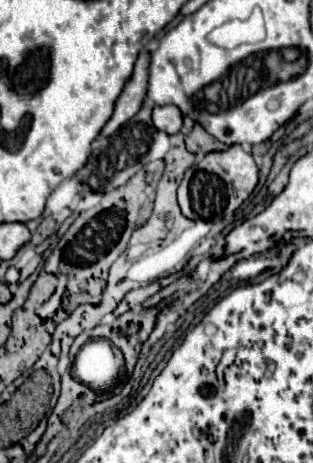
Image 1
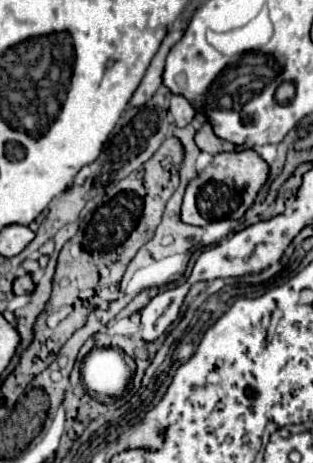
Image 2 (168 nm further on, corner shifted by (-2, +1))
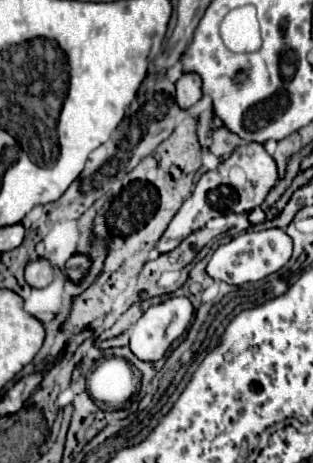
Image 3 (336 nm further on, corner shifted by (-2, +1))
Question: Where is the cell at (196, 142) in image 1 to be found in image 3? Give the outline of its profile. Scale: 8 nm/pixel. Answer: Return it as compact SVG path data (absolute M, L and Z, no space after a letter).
M220 128L220 130L214 132L214 140L210 144L210 152L214 156L218 156L218 158L226 158L240 146L240 142L242 140L240 140L238 134L230 132L228 128Z

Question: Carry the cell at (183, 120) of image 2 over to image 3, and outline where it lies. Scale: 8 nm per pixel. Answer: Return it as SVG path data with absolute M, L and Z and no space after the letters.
M184 72L176 82L176 102L180 108L192 108L202 96L202 78L196 72Z

